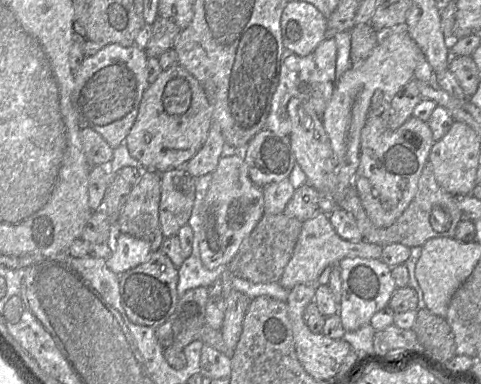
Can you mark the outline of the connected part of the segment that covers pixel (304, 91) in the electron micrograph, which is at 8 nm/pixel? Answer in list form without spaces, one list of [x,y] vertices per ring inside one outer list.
[[[333,36],[326,37],[307,56],[299,56],[284,49],[281,57],[279,83],[272,97],[265,128],[277,135],[289,136],[292,123],[287,111],[287,105],[292,97],[298,98],[305,110],[312,110],[317,116],[322,117],[336,84],[336,58],[337,46]]]

